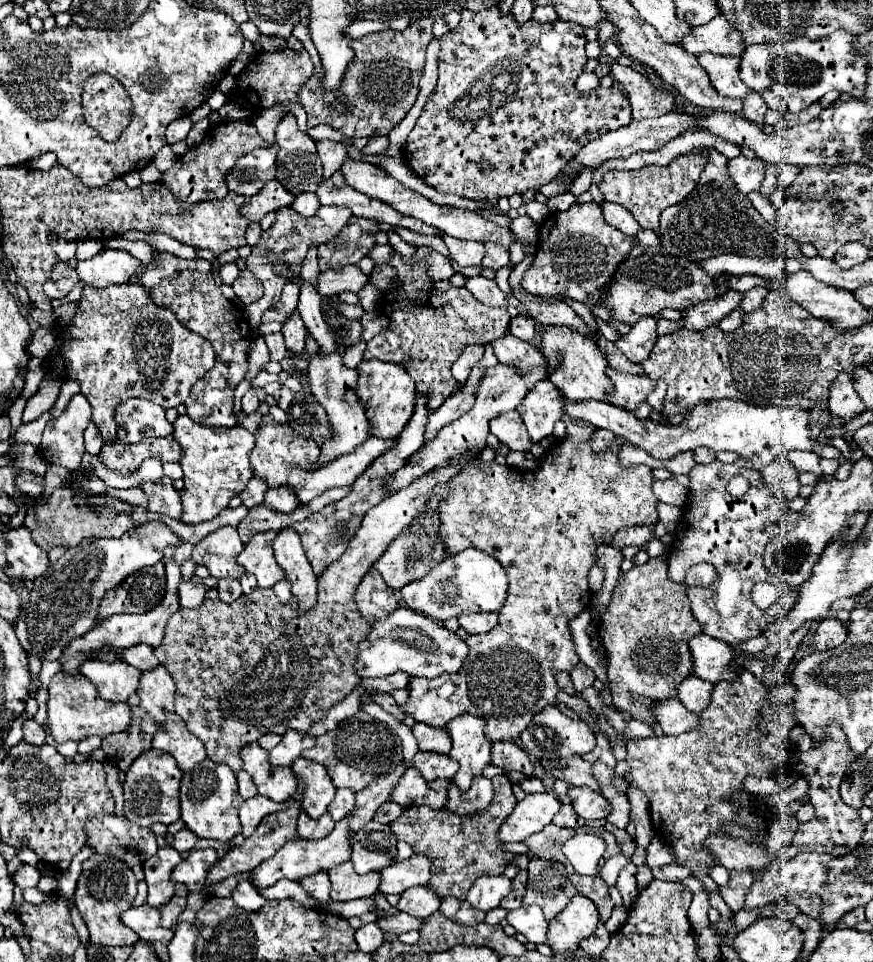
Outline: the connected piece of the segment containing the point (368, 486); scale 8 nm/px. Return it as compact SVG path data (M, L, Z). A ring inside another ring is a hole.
M418 395L418 397L416 397L414 415L412 415L412 419L408 421L404 433L400 433L398 445L396 445L392 451L380 455L380 457L356 479L356 483L352 485L352 491L350 491L344 499L340 499L340 501L336 501L336 503L324 507L324 509L318 511L318 513L312 513L312 517L308 517L306 521L300 521L300 523L292 525L292 529L294 529L294 531L300 535L300 539L302 539L302 547L304 547L304 551L306 551L306 557L308 557L308 561L310 561L312 571L316 573L316 577L320 577L320 575L326 571L326 567L328 567L330 563L334 563L334 561L340 559L340 555L346 551L350 539L354 537L356 529L360 527L362 517L364 517L374 505L378 505L378 503L386 497L386 493L384 493L384 491L386 491L386 487L384 487L384 477L386 477L386 479L392 477L392 473L396 473L396 471L422 447L428 415L430 415L430 413L428 413L428 407L424 405L424 397Z

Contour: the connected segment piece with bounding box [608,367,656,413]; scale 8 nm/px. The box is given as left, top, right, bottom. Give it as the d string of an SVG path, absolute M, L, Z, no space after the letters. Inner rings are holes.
M608 367L608 377L614 383L612 395L608 395L608 401L628 413L634 413L638 405L642 405L650 391L654 391L656 383L648 377L632 377L626 373L618 373L616 369Z

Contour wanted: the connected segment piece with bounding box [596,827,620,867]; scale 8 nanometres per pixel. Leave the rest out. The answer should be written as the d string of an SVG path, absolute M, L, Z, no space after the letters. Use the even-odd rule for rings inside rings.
M598 827L596 831L598 831L596 835L600 835L600 837L606 841L606 853L604 853L604 857L600 859L600 863L598 863L598 867L602 867L602 865L604 865L604 861L606 861L608 857L612 857L612 855L620 853L620 847L618 847L618 843L616 843L616 837L612 837L612 833L608 833L604 827Z

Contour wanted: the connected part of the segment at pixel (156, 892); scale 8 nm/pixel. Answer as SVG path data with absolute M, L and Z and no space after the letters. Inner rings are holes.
M160 847L156 857L150 857L144 861L144 881L148 883L148 899L146 903L150 907L160 909L160 905L166 905L170 897L174 895L176 883L170 881L172 869L182 861L180 853L172 847Z

